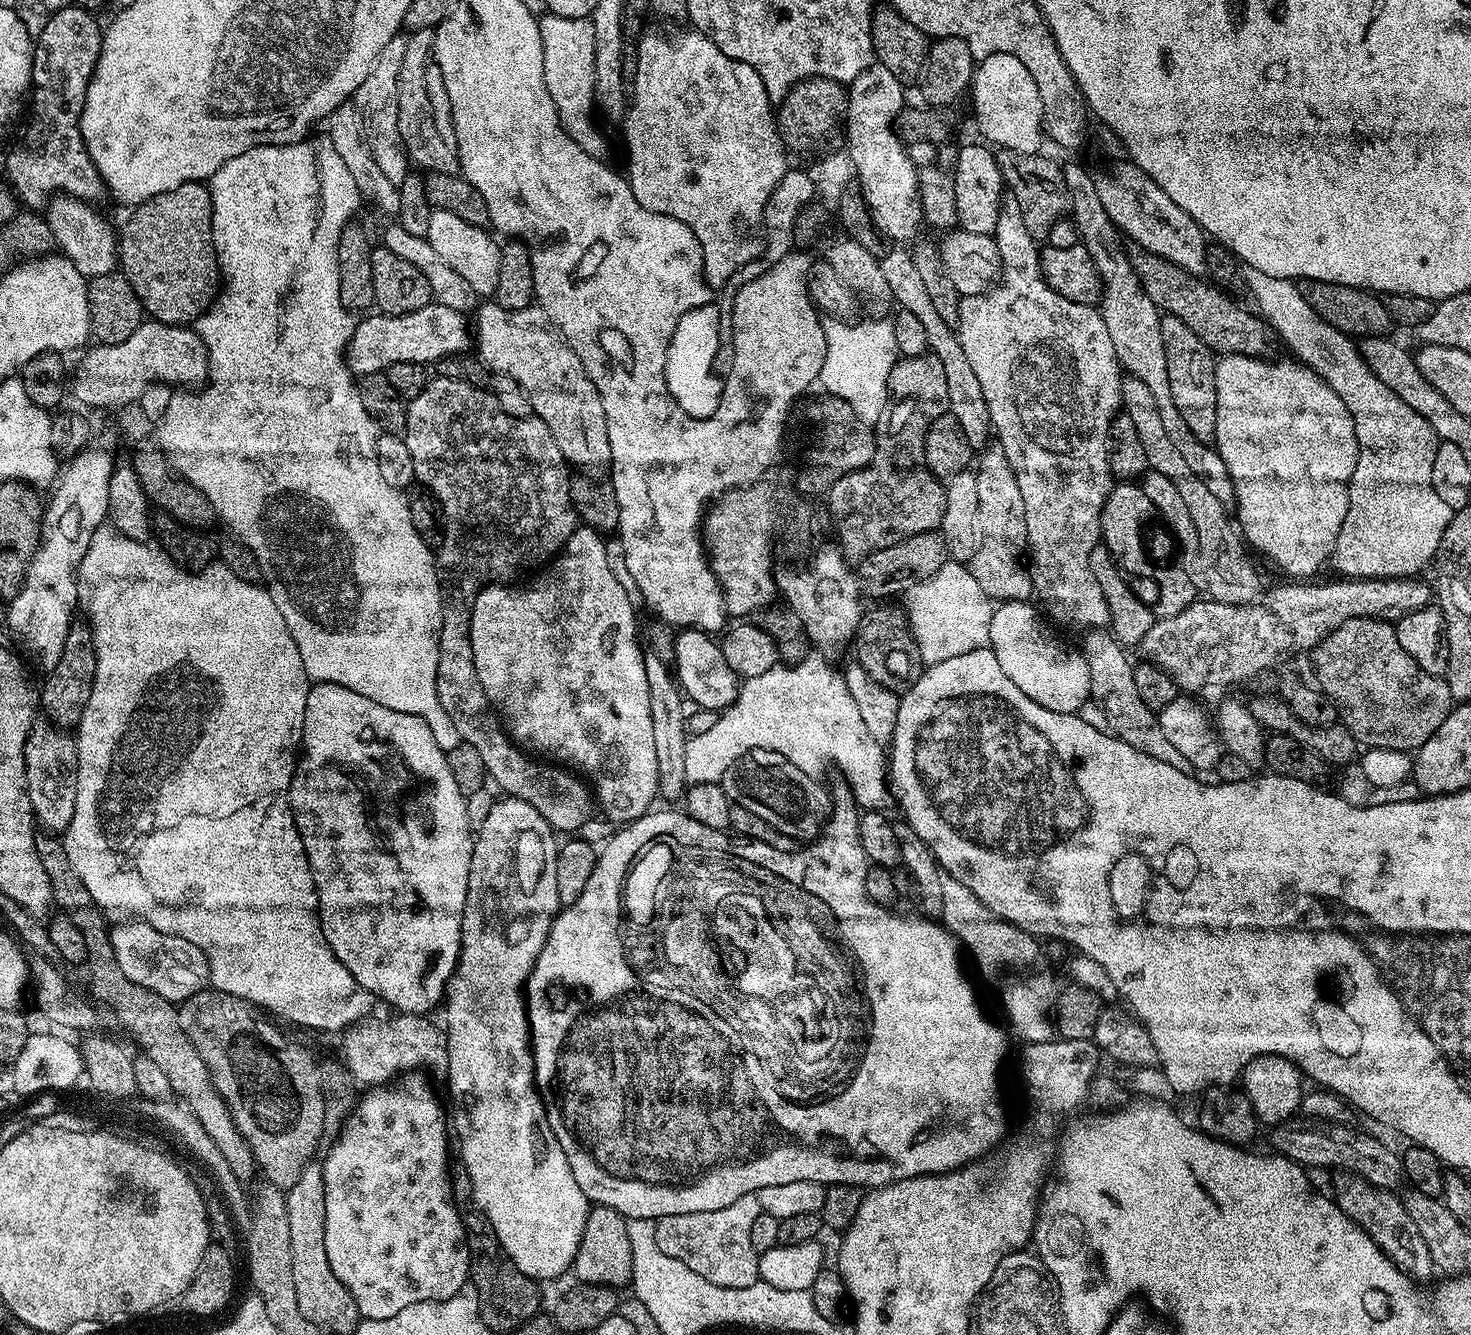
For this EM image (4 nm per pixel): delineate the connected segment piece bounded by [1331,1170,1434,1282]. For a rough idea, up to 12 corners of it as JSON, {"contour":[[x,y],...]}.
{"contour":[[1347,1170],[1336,1205],[1413,1281],[1434,1265],[1403,1199]]}

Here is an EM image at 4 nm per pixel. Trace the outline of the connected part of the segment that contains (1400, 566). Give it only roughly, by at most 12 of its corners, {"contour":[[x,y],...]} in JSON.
{"contour":[[1241,263],[1259,315],[1346,402],[1358,466],[1331,567],[1415,577],[1453,508],[1436,432],[1291,280]]}

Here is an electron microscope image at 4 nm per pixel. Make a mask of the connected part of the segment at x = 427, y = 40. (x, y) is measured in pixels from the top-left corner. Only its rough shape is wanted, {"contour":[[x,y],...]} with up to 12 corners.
{"contour":[[435,31],[407,33],[398,132],[409,161],[457,163],[428,93]]}

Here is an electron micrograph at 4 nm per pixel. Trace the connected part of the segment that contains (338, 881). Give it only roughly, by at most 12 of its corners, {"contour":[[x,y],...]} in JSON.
{"contour":[[313,683],[322,934],[400,1014],[460,961],[474,826],[420,716]]}

